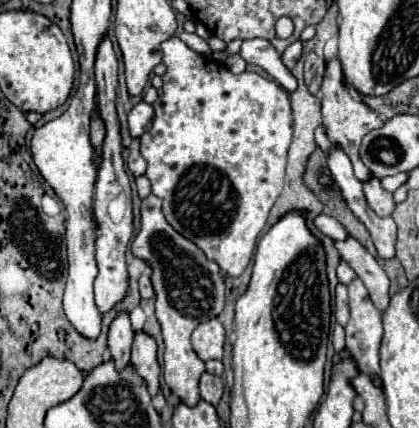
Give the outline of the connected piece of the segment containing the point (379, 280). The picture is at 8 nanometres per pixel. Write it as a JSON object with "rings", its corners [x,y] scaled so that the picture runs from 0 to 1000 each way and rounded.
{"rings":[[[831,551],[821,565],[797,565],[797,575],[811,589],[811,598],[835,617],[835,626],[854,640],[854,650],[869,654],[893,715],[907,729],[916,729],[931,710],[931,659],[897,603],[878,593],[878,584],[869,584],[869,575],[859,575],[859,565],[850,565],[845,551]]]}

